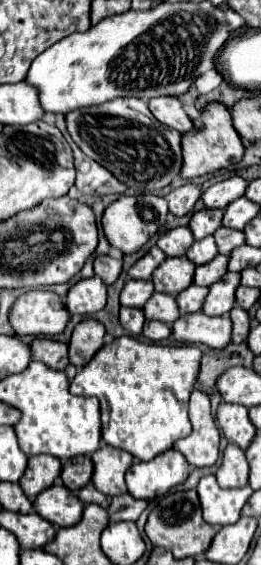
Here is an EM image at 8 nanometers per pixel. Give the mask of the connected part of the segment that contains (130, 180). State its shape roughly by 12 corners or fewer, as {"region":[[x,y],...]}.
{"region":[[139,98],[69,112],[73,142],[133,194],[181,170]]}

